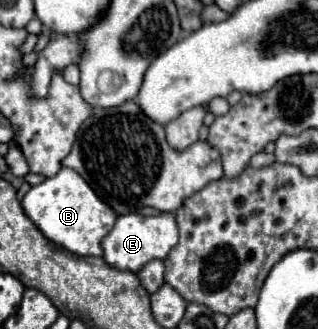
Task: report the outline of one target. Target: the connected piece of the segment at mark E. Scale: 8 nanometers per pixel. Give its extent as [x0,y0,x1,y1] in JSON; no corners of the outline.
[101,213,177,273]

